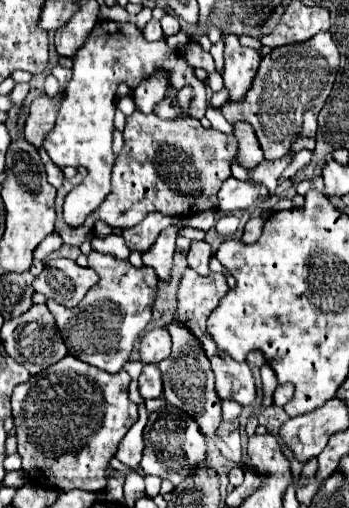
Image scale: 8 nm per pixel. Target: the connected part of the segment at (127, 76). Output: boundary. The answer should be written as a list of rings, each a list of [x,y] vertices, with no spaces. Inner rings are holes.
[[[104,20],[98,22],[88,37],[86,45],[76,52],[72,58],[72,80],[66,86],[66,96],[62,100],[62,106],[58,110],[56,126],[46,136],[44,148],[50,154],[52,162],[56,166],[84,166],[88,170],[88,176],[82,184],[78,184],[64,200],[64,222],[70,228],[80,228],[86,218],[104,202],[104,198],[110,194],[110,174],[114,166],[114,152],[112,152],[112,130],[114,130],[114,115],[116,107],[116,88],[118,84],[126,82],[130,88],[136,88],[140,82],[150,78],[154,72],[162,70],[168,72],[170,84],[180,84],[180,88],[190,86],[194,88],[194,106],[190,106],[186,112],[176,102],[176,96],[166,92],[164,98],[154,106],[154,114],[162,120],[172,120],[180,114],[188,114],[196,120],[204,118],[206,114],[206,86],[194,76],[194,68],[172,48],[168,48],[166,40],[160,38],[156,42],[148,42],[142,36],[142,30],[138,30],[132,22],[112,22]],[[114,24],[120,24],[118,32]]]

